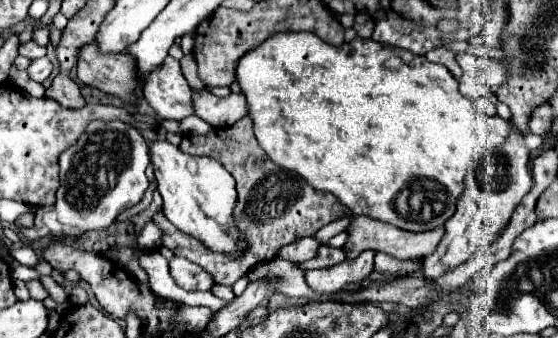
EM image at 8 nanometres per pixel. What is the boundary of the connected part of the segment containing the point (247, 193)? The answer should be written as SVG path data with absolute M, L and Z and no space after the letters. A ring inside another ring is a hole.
M249 117L239 119L231 127L217 129L215 135L217 135L217 139L211 135L213 141L201 143L201 145L197 143L199 137L185 135L179 147L183 153L209 155L209 157L221 161L221 165L227 171L231 171L231 175L235 177L237 205L233 211L233 219L235 219L235 227L241 231L241 239L247 243L245 253L241 253L237 259L235 257L231 259L225 253L221 253L221 255L213 253L213 251L205 249L205 245L199 239L183 235L179 229L175 229L173 223L169 223L165 215L161 215L163 211L157 211L153 215L153 223L157 223L157 227L163 233L161 247L171 249L177 257L185 257L185 259L201 265L203 271L207 271L215 283L233 285L241 275L245 275L257 263L273 259L279 247L289 245L301 237L311 237L323 225L335 221L337 217L349 215L349 209L345 205L341 205L341 201L337 197L333 197L331 193L321 193L321 191L313 189L301 175L297 175L293 171L287 173L287 169L275 165L263 153L263 149L257 145L255 135L253 135L253 123ZM219 139L223 141L223 145L219 145Z

